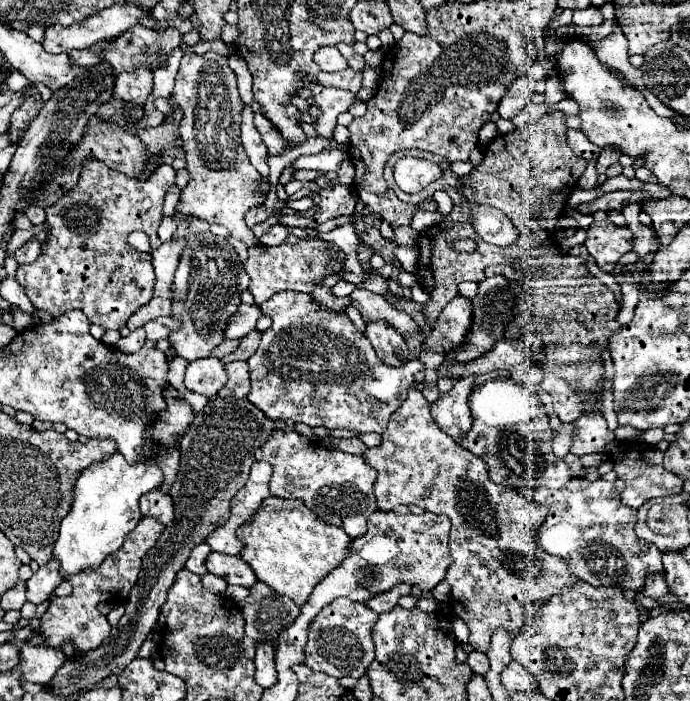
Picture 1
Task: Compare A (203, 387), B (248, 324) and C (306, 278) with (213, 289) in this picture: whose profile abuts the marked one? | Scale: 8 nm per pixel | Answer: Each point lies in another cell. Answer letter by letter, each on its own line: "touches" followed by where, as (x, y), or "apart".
A: touches (198, 358)
B: touches (228, 321)
C: touches (247, 275)

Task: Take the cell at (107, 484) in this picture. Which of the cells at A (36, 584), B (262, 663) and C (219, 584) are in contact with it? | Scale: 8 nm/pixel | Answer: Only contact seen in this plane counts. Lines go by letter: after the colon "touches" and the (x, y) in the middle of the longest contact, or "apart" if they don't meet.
A: touches (57, 568)
B: apart
C: apart

